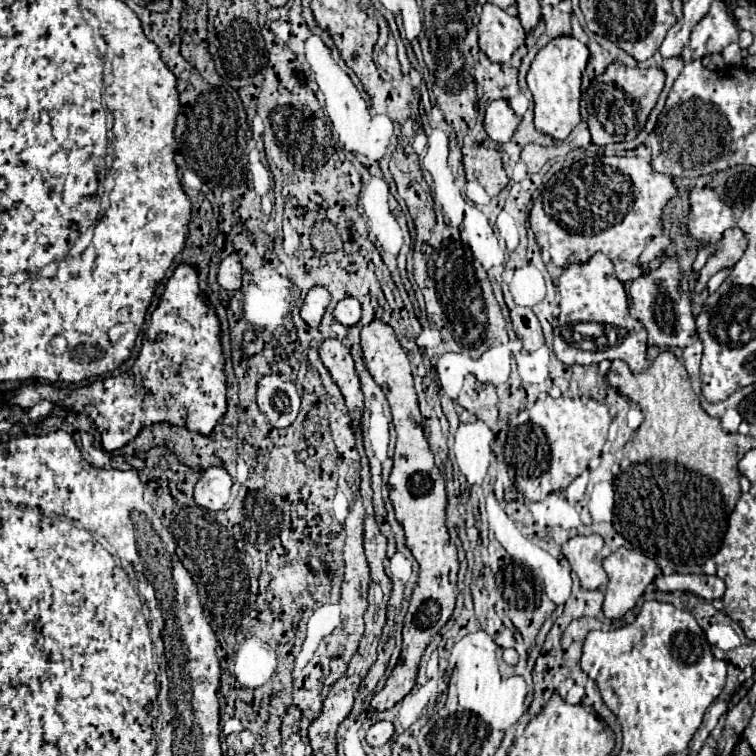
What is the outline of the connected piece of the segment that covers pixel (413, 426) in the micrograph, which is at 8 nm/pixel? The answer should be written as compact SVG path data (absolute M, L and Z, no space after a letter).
M372 320L368 326L362 326L362 350L366 366L376 380L376 384L384 390L392 418L396 428L396 450L394 450L394 468L390 474L390 500L396 510L398 522L404 526L406 532L406 544L414 558L420 564L420 576L418 584L412 592L410 606L404 618L404 630L402 630L402 654L392 670L390 678L386 680L384 688L374 694L372 708L374 710L388 710L396 702L400 702L416 684L418 674L418 662L430 644L430 640L438 634L438 630L450 620L458 586L458 552L456 546L450 544L448 528L446 528L446 482L438 466L434 464L434 456L430 452L430 446L426 442L424 430L422 430L422 418L418 410L418 396L414 390L412 374L410 374L410 360L406 352L402 350L394 328L382 320Z

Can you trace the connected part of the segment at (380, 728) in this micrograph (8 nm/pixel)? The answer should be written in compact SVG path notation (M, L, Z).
M380 720L380 722L376 722L376 724L370 726L370 730L366 734L366 740L368 740L370 746L382 746L382 744L386 744L392 738L392 734L394 734L392 722Z

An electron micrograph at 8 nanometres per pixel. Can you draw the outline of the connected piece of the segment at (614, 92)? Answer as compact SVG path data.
M610 64L608 70L594 78L588 92L588 128L592 134L592 142L598 146L606 146L610 142L624 142L636 138L636 134L644 128L650 110L654 108L660 90L664 88L666 74L660 68L626 68L624 64Z

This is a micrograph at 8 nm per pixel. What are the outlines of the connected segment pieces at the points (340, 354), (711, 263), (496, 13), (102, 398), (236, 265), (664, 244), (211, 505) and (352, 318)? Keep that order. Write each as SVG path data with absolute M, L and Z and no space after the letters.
M326 340L320 348L320 356L324 366L330 370L334 382L342 390L348 406L348 414L354 422L354 426L360 424L362 420L362 392L360 392L360 382L354 372L354 360L350 356L350 350L338 342L338 340Z
M738 226L726 230L722 234L722 238L718 240L714 254L708 258L708 262L700 270L700 282L696 282L696 292L700 292L706 286L706 282L710 280L712 274L716 274L718 270L722 270L726 266L734 266L740 260L740 256L744 254L746 246L748 246L748 238Z
M484 4L478 23L478 44L492 62L508 62L516 48L524 44L524 38L526 32L516 16L508 16L498 6Z
M180 264L166 282L162 300L144 334L140 356L130 372L104 378L100 384L94 380L68 390L68 394L72 394L68 408L86 412L94 420L108 452L126 446L144 426L154 422L170 422L208 436L226 412L226 376L220 322L198 288L196 268Z
M236 254L226 256L218 266L218 284L224 290L238 290L242 286L242 266Z
M660 234L660 236L652 238L652 240L646 244L644 252L640 254L636 266L644 266L644 264L648 264L648 262L654 260L658 254L662 254L666 248L670 248L670 244L672 244L672 240L670 240L668 234Z
M212 466L202 472L194 490L194 500L208 510L222 510L230 500L230 488L232 476L222 466Z
M352 296L340 300L334 308L334 316L336 320L342 324L342 326L354 326L360 322L360 316L362 316L362 308L360 308L360 302Z

